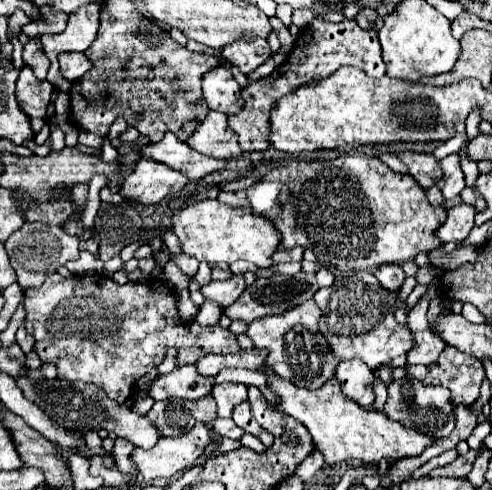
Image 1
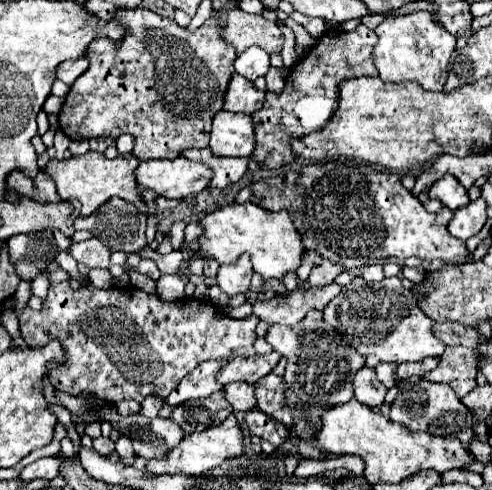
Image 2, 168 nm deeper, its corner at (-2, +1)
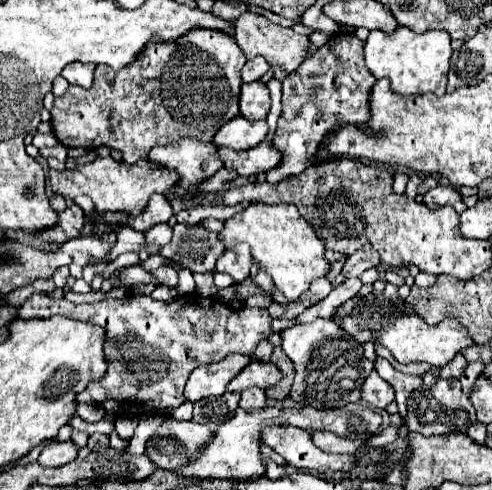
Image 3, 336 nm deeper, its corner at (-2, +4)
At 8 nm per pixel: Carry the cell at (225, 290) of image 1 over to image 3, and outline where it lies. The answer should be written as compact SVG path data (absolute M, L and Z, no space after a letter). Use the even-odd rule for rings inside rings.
M238 244L232 250L226 250L216 262L216 270L230 274L236 284L248 278L250 266L252 266L252 254L248 250L248 244Z

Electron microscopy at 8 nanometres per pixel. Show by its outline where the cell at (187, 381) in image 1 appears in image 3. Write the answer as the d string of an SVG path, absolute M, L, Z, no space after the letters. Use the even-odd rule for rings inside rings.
M228 354L228 358L224 358L222 362L198 366L188 378L188 384L186 384L186 390L184 390L186 400L198 402L198 400L208 398L208 396L224 394L228 382L244 366L248 366L248 362L252 362L252 358L240 356L240 354Z

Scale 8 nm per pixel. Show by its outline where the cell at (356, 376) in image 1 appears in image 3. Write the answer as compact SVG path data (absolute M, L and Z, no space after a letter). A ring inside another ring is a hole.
M372 370L362 386L362 400L366 400L376 410L384 410L390 402L394 402L394 390L376 374L376 370Z

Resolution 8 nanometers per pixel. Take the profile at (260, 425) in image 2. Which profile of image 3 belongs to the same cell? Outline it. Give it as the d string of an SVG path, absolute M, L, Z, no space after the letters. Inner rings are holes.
M294 426L268 428L264 432L264 444L276 450L290 466L304 468L316 474L350 470L352 466L358 464L358 458L354 456L322 452L320 448L316 448L308 432L294 428Z

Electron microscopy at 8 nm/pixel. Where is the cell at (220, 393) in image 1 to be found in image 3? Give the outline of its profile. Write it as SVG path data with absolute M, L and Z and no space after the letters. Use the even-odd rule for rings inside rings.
M248 388L242 392L240 408L252 410L252 408L266 408L266 392L260 388Z

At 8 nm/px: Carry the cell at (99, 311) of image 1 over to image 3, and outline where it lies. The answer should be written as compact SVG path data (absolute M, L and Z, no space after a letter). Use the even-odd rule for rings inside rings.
M34 294L28 298L18 316L20 318L50 318L54 314L68 316L74 320L84 320L98 324L106 328L106 358L108 358L108 372L102 380L88 384L84 392L76 396L78 402L96 404L102 406L106 412L114 416L152 416L152 414L164 414L172 408L178 408L184 404L184 386L188 382L190 372L200 364L212 364L226 358L230 352L252 356L258 342L262 338L268 338L272 328L272 318L268 310L262 308L230 308L222 300L214 298L202 298L198 294L186 294L180 300L174 302L158 302L150 296L142 294L128 294L124 300L102 300L96 304L72 304L66 298L54 300L48 294Z

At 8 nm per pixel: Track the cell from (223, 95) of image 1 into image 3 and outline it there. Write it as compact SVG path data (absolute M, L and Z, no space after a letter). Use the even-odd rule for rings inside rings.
M252 82L242 86L240 112L248 120L264 120L270 110L270 92L264 82Z

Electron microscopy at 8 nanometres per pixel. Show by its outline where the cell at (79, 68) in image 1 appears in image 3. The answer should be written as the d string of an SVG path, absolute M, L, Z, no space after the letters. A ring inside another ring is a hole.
M72 62L62 70L62 76L70 82L70 84L78 84L82 88L90 88L92 86L92 74L94 74L94 64L80 64L80 62Z

